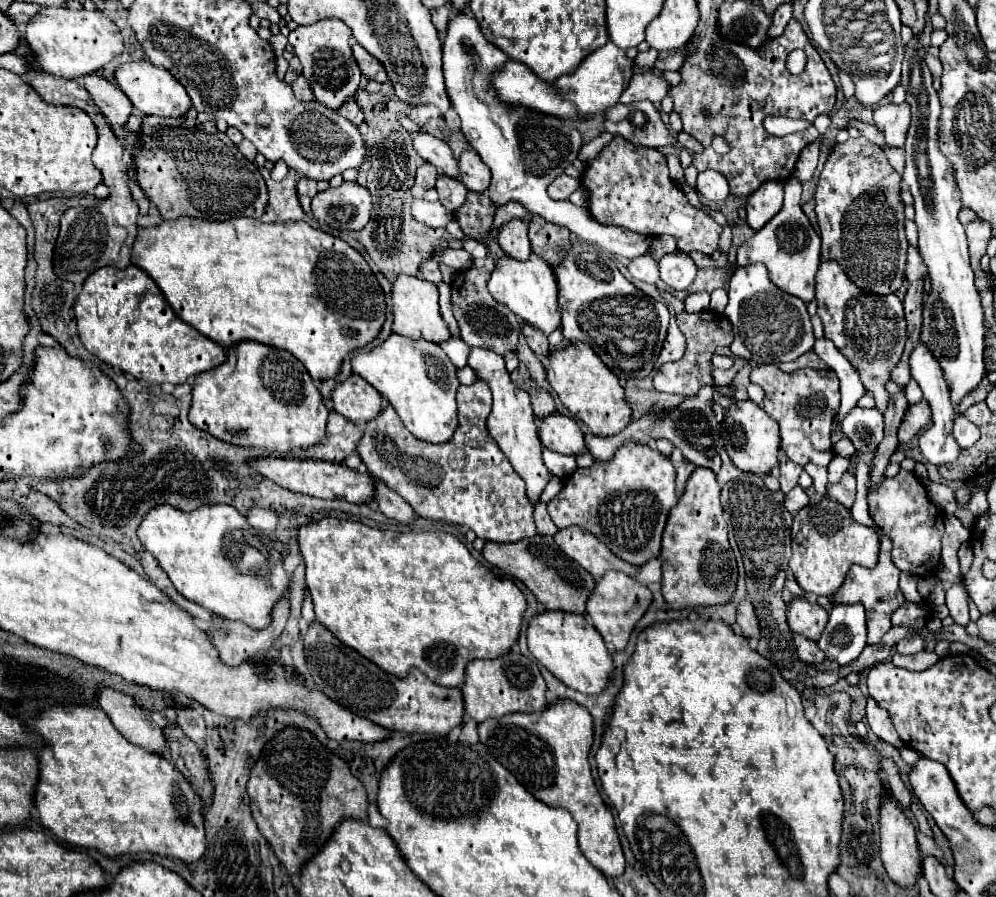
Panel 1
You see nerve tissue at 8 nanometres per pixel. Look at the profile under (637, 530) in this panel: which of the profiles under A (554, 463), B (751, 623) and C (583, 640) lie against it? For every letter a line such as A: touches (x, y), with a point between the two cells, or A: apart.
A: touches (570, 474)
B: apart
C: apart

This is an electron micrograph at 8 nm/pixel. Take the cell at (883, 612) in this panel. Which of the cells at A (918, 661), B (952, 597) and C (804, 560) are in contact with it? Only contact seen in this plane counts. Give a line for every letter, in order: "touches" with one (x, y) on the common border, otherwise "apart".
A: apart
B: apart
C: touches (860, 565)

